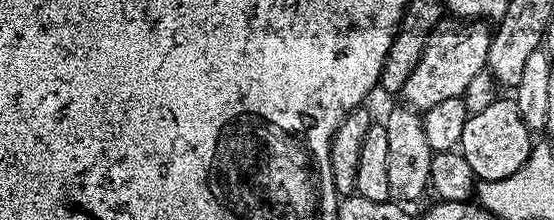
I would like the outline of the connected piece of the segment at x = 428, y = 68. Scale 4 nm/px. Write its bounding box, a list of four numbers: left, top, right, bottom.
[400,19,491,111]

